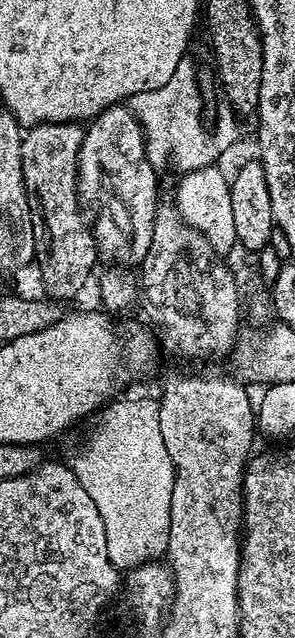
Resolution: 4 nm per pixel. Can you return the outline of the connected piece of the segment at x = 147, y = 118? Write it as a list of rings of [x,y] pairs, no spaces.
[[[181,60],[179,66],[175,66],[175,74],[171,74],[171,79],[159,86],[159,90],[135,94],[127,101],[127,106],[145,132],[147,158],[158,170],[164,170],[169,160],[173,160],[181,174],[216,165],[217,159],[241,136],[238,117],[229,110],[218,114],[213,132],[205,129],[201,121],[201,88],[197,85],[197,72],[191,60]]]

